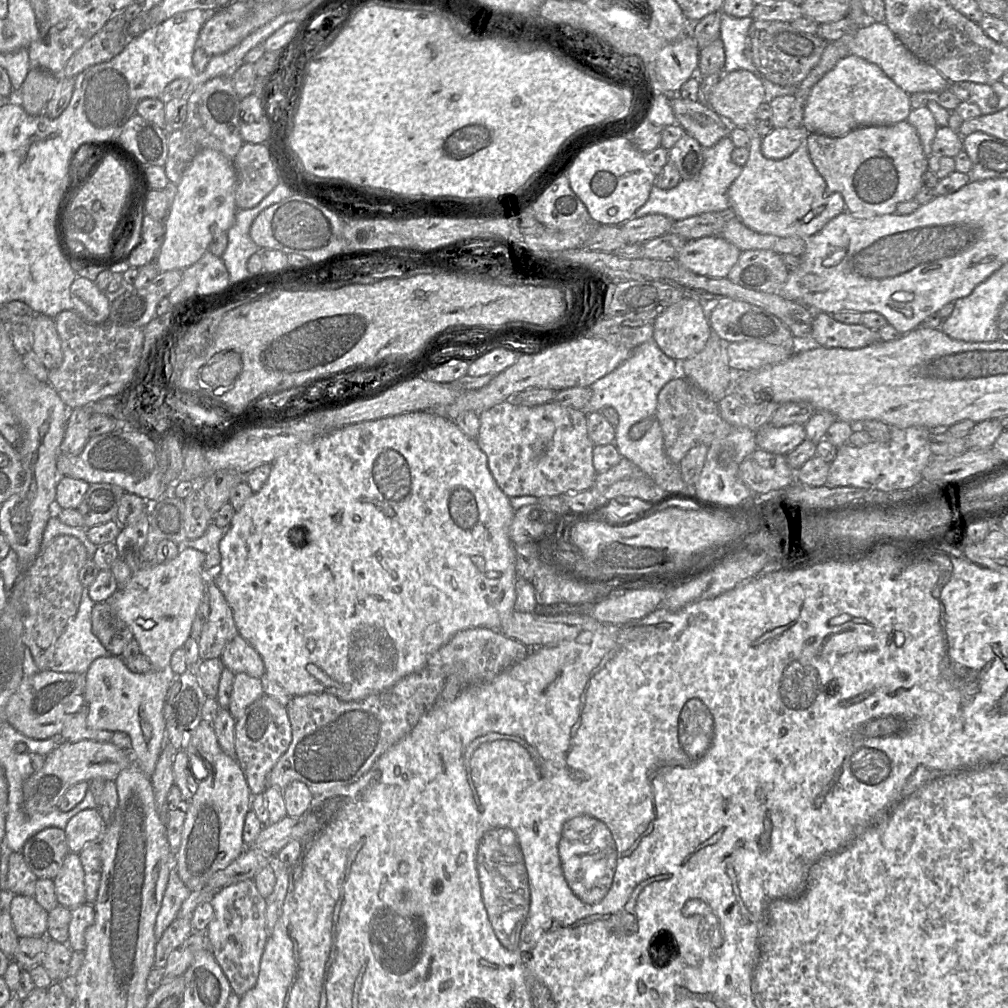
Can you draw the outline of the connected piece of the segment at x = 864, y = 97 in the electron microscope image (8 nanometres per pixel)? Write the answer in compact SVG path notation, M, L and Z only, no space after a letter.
M848 55L838 61L811 89L804 104L802 125L810 134L841 137L857 128L891 126L905 121L911 110L910 95L897 86L879 66L856 55Z

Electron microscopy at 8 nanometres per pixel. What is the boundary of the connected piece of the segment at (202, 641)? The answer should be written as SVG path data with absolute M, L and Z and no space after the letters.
M207 579L209 618L198 639L200 661L220 658L224 647L239 635L232 610L212 579Z

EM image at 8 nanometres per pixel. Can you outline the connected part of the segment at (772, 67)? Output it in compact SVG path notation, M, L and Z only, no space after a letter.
M754 20L748 30L752 62L769 81L780 86L799 85L819 62L827 41L799 31L790 22Z

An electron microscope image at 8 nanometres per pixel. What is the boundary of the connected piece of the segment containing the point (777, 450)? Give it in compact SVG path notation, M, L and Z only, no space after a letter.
M767 423L755 432L757 448L780 455L788 454L805 439L805 428L801 424L775 427Z

